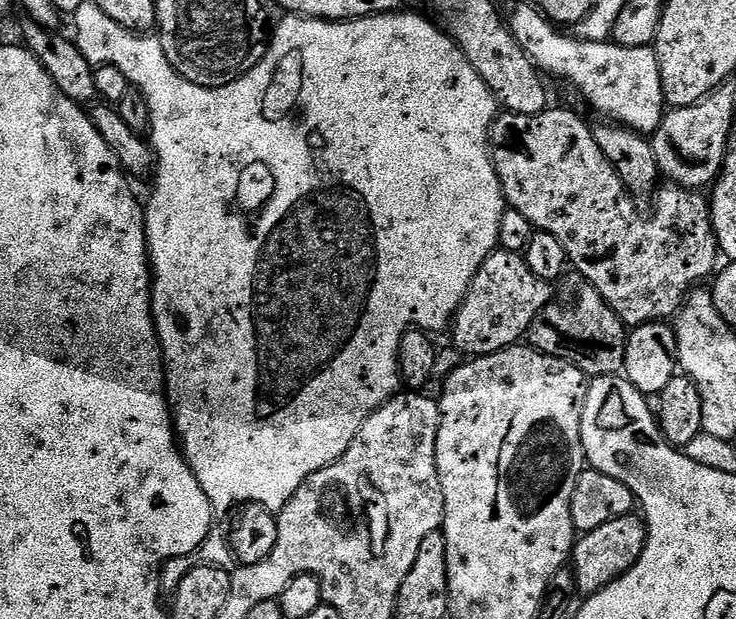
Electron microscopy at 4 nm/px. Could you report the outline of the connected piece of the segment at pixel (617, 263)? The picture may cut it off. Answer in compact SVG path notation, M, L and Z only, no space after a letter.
M549 106L545 112L539 112L533 116L509 112L507 110L501 111L492 123L490 147L492 149L492 161L504 191L507 207L511 211L526 217L532 223L533 229L545 232L546 234L554 234L554 238L558 238L558 242L562 242L562 250L566 250L569 265L575 271L580 272L592 284L594 290L601 295L601 298L605 300L610 310L629 329L639 328L641 324L671 321L679 313L680 309L683 308L684 301L688 299L688 293L697 286L703 285L700 283L708 275L711 277L717 271L716 256L718 257L718 245L716 243L716 231L712 229L712 210L709 197L696 190L677 191L677 196L672 200L672 228L664 228L664 224L660 220L647 220L636 209L637 201L628 193L627 186L616 172L616 165L608 161L606 154L602 154L598 142L594 142L594 134L591 127L587 123L584 125L574 113L567 112L564 108L556 108L556 106Z

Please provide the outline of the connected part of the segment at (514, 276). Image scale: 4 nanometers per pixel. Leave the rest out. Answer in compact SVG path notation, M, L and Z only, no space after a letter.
M497 250L486 258L486 262L482 262L478 274L472 279L470 290L450 325L452 340L456 343L457 350L465 352L465 357L468 358L489 356L504 348L519 345L525 339L528 328L535 322L536 316L546 305L553 303L553 300L553 285L533 274L521 253Z

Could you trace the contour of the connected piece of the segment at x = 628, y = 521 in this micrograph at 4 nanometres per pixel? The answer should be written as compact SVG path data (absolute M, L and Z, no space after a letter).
M639 515L614 518L598 530L583 533L577 539L570 557L570 571L576 577L576 586L581 593L591 594L602 590L619 576L624 576L638 562L648 541L647 527Z

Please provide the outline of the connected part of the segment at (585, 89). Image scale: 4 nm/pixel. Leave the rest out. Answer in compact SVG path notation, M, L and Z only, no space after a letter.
M531 2L516 4L512 13L507 13L506 23L514 34L518 46L522 46L524 53L530 57L532 63L540 69L541 73L549 77L557 76L560 80L569 80L578 91L584 95L584 100L596 112L601 112L601 117L609 121L622 124L626 128L632 128L641 134L651 134L664 120L666 101L662 90L662 74L658 70L658 58L655 47L627 48L615 42L586 41L575 34L569 34L553 24L540 9Z

